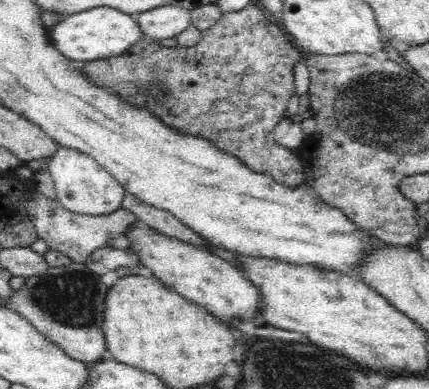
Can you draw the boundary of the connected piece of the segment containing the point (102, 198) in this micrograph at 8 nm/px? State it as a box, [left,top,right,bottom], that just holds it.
[47,146,125,216]

